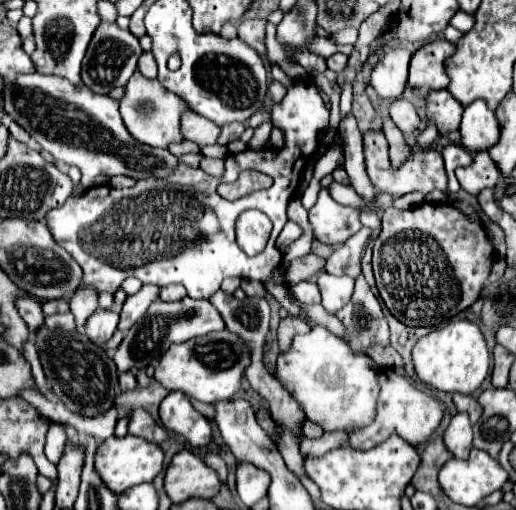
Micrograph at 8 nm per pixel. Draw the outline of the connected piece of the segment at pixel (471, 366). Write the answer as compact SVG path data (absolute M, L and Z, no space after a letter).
M469 320L449 322L445 328L423 336L413 348L413 366L421 382L449 394L473 394L489 372L491 354L477 324Z

